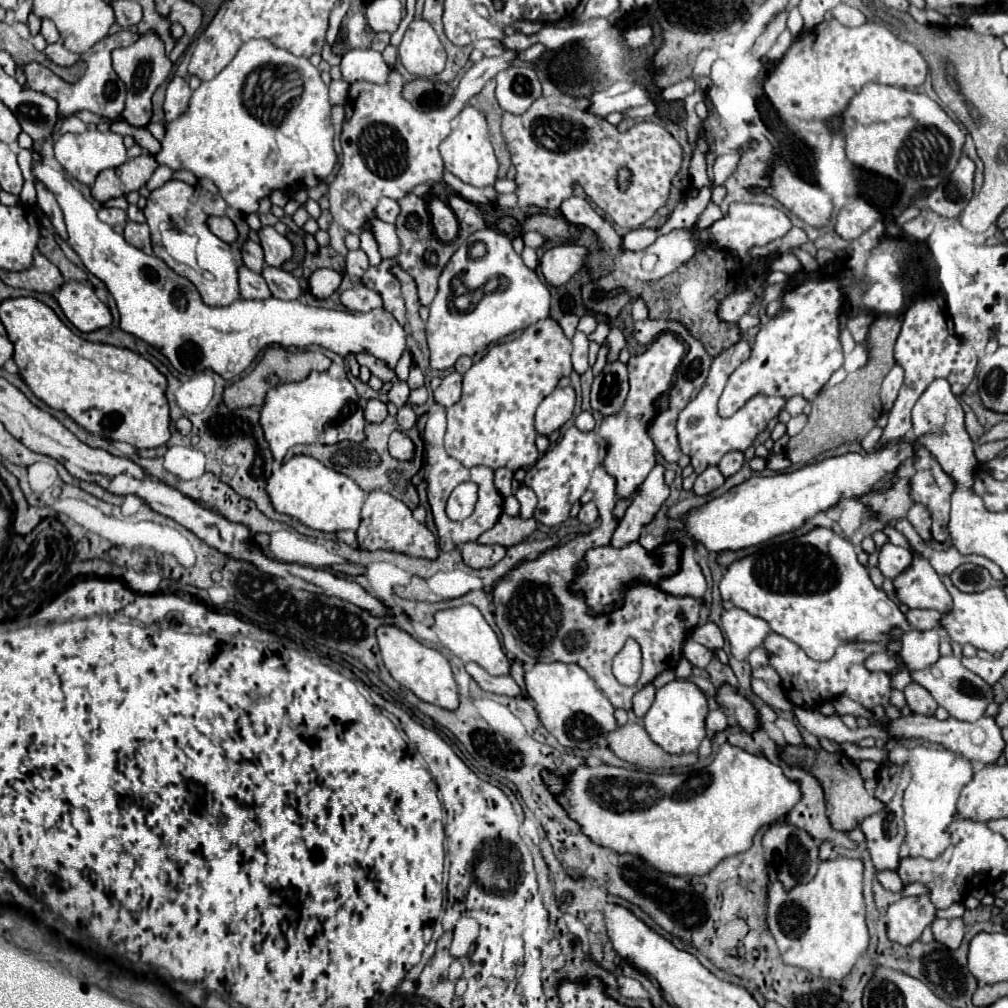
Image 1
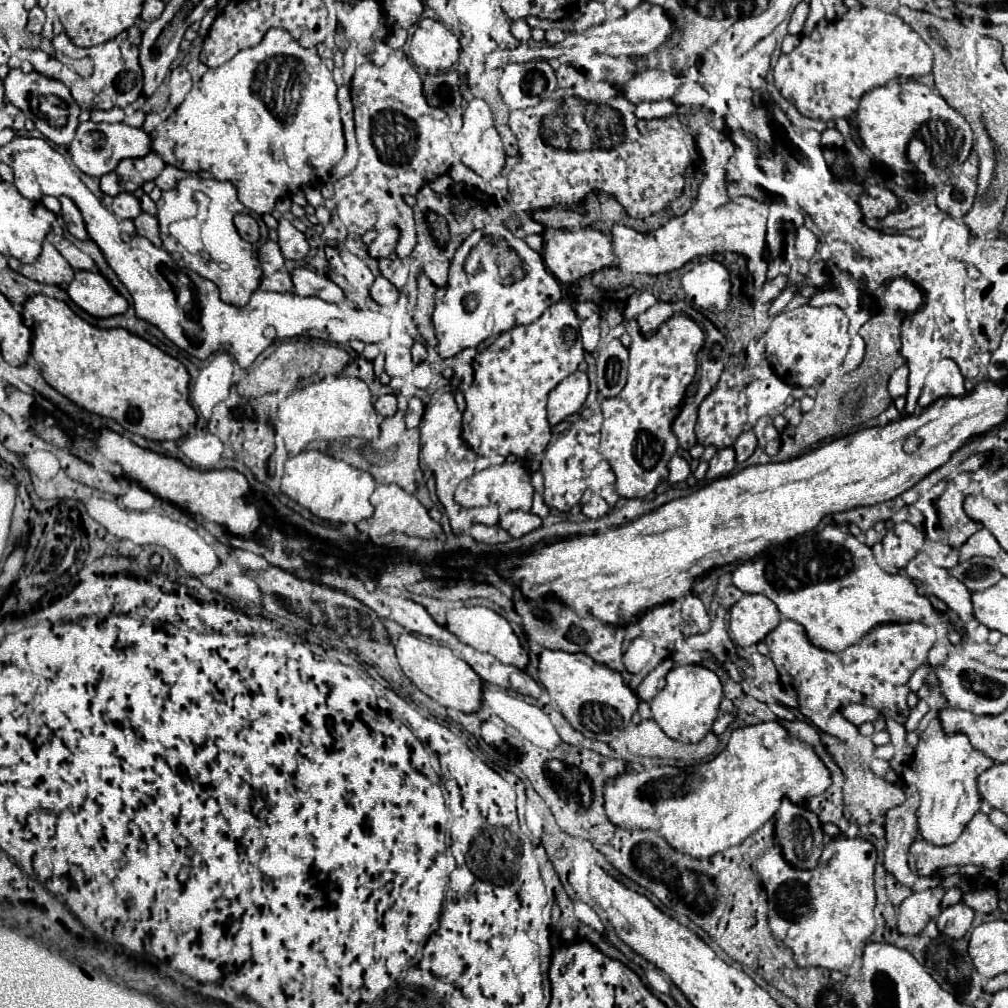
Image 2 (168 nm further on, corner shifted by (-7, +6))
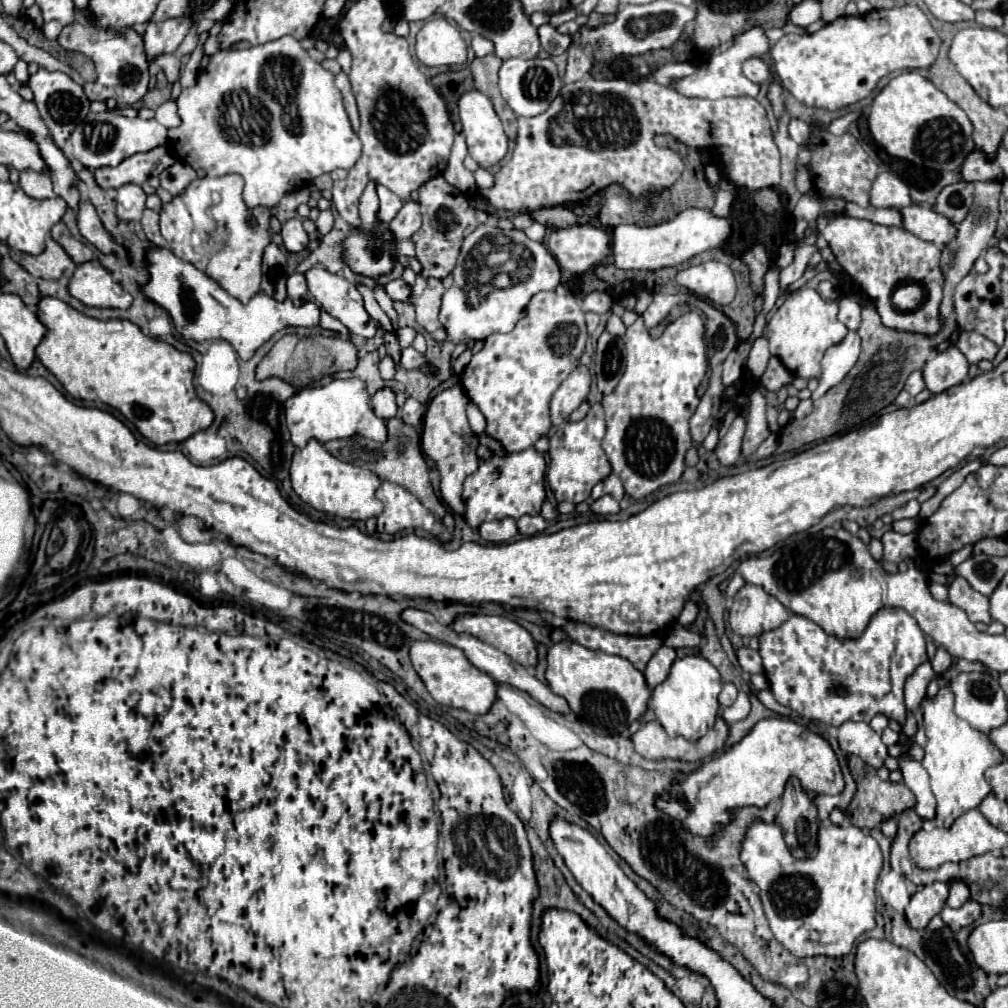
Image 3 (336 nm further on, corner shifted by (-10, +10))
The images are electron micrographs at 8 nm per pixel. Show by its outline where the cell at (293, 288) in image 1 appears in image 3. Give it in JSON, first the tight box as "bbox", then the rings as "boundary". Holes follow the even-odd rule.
{"bbox":[306,266,376,338],"boundary":[[[314,266],[306,272],[306,280],[308,294],[352,334],[362,338],[372,338],[376,334],[376,324],[364,308],[362,294],[344,276]]]}

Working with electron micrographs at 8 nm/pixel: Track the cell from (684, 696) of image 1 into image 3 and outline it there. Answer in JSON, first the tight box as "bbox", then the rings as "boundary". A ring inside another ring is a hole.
{"bbox":[652,656,722,742],"boundary":[[[700,656],[676,658],[668,678],[652,690],[652,710],[658,722],[672,738],[684,736],[686,740],[696,742],[716,722],[720,690],[722,690],[720,674],[706,658],[700,658]]]}

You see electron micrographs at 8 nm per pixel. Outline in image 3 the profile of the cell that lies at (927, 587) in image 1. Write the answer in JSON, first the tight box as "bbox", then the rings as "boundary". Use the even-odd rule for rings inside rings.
{"bbox":[948,576,992,624],"boundary":[[[958,576],[950,584],[948,592],[950,592],[950,602],[962,608],[972,622],[984,622],[984,624],[992,622],[992,616],[988,614],[988,596],[982,596],[976,590],[972,590],[964,578]]]}

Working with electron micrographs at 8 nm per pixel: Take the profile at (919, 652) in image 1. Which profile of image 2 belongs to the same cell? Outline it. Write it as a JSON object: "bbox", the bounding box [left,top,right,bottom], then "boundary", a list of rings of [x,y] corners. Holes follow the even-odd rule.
{"bbox":[765,618,937,718],"boundary":[[[783,618],[781,624],[765,638],[765,642],[781,676],[791,676],[803,706],[817,710],[821,716],[829,716],[845,702],[859,702],[877,710],[885,710],[897,718],[901,704],[907,704],[907,680],[921,664],[925,664],[927,652],[937,642],[937,632],[933,626],[917,622],[885,624],[871,630],[857,644],[847,646],[843,652],[831,654],[815,648],[805,638],[805,632],[799,624]]]}

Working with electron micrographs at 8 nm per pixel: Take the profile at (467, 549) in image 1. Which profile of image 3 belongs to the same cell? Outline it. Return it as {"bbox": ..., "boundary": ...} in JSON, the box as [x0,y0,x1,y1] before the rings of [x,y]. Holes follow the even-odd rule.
{"bbox":[478,518,518,544],"boundary":[[[504,518],[504,520],[494,520],[494,522],[484,522],[478,528],[478,532],[486,542],[500,544],[500,542],[512,540],[518,534],[518,526],[514,518]]]}

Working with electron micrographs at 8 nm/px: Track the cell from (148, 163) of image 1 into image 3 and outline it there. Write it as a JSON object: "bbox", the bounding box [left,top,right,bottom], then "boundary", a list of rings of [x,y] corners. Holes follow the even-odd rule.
{"bbox":[94,146,176,190],"boundary":[[[158,146],[150,152],[134,154],[114,168],[110,168],[110,166],[98,168],[98,170],[94,170],[94,178],[96,178],[96,184],[104,190],[120,188],[128,182],[142,184],[146,178],[158,176],[164,168],[172,166],[174,162],[176,162],[176,158],[172,156],[172,152],[166,146]]]}

